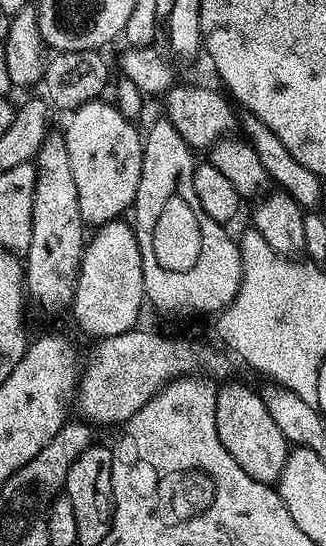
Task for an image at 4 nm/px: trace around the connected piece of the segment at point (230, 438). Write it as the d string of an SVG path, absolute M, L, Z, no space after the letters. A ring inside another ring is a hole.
M222 384L217 390L215 399L215 427L219 435L219 443L227 447L231 459L264 485L273 485L281 478L283 463L287 463L287 455L291 448L289 440L279 431L275 419L271 419L271 411L263 403L260 392L248 389L245 385Z

